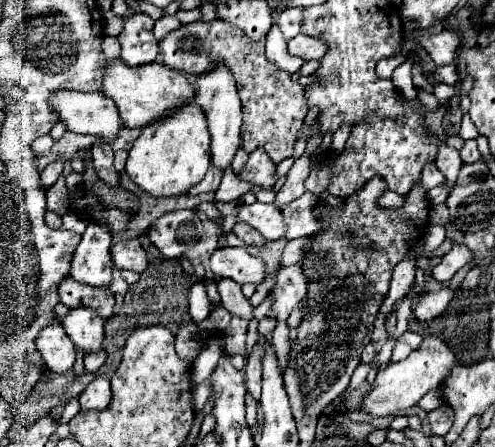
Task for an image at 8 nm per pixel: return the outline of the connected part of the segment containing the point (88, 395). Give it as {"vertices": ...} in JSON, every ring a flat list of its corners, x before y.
{"vertices":[[96,377,80,395,82,409,104,409,108,407,108,401,112,399,110,391,110,379,108,377]]}

